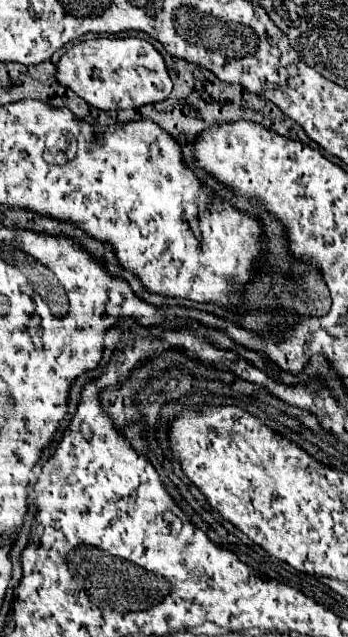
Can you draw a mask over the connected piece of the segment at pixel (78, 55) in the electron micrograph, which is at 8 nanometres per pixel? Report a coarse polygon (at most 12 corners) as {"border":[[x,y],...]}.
{"border":[[140,38],[68,48],[56,82],[100,110],[172,92],[164,58]]}

